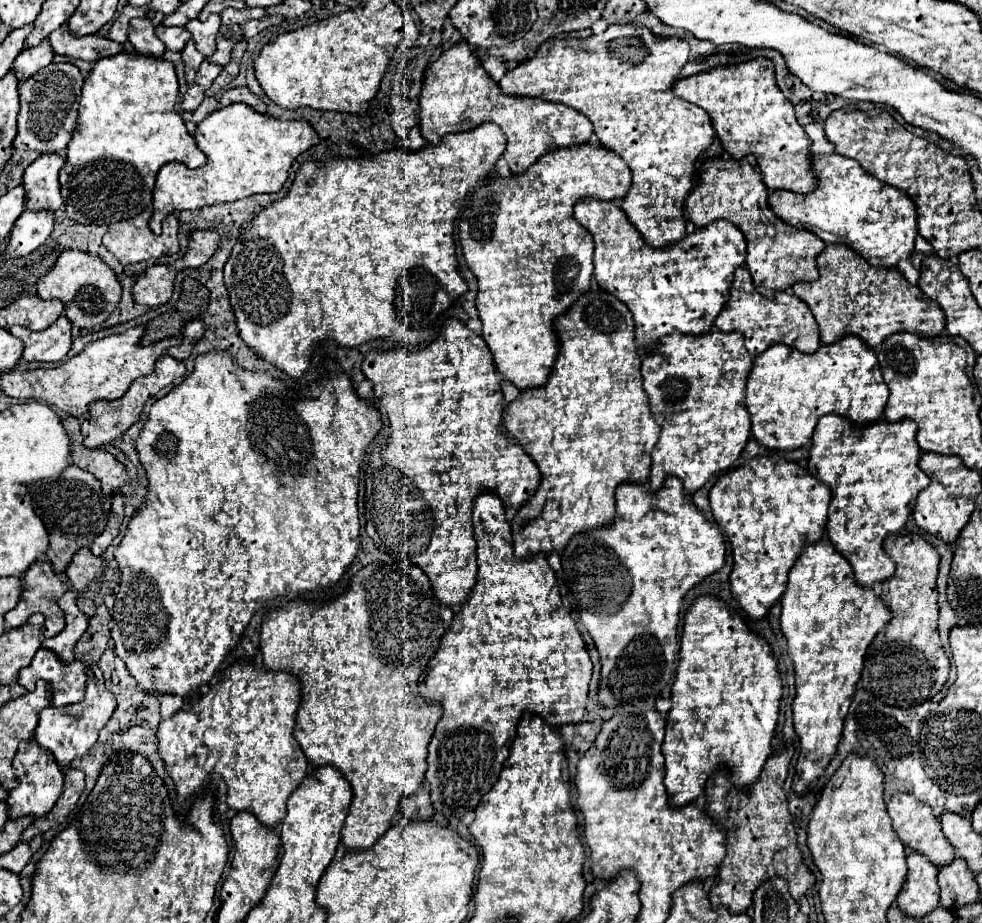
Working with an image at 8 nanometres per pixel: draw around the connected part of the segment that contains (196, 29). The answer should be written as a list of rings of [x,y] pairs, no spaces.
[[[210,14],[206,22],[190,20],[184,28],[192,34],[192,40],[196,42],[196,48],[200,54],[208,58],[216,52],[216,34],[220,28],[220,14]]]

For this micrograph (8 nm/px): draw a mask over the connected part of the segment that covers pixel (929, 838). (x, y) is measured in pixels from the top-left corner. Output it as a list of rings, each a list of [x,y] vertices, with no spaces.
[[[894,792],[890,802],[888,802],[888,814],[892,818],[896,834],[900,836],[900,840],[904,842],[906,848],[910,848],[912,852],[922,852],[938,868],[946,866],[946,864],[950,864],[950,860],[954,860],[954,856],[956,856],[954,846],[950,846],[946,836],[942,834],[940,822],[934,816],[934,812],[932,812],[932,808],[928,804],[920,802],[916,796],[912,796],[908,792]]]

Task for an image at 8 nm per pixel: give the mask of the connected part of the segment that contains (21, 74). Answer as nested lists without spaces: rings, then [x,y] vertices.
[[[42,40],[42,44],[34,48],[26,48],[18,54],[18,58],[12,64],[12,72],[16,74],[18,82],[24,82],[32,78],[40,68],[48,66],[52,58],[54,58],[54,52],[50,52],[50,48],[46,48],[46,40]]]

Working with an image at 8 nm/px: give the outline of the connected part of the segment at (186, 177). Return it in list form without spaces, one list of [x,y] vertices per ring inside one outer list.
[[[236,102],[222,110],[214,110],[198,122],[194,140],[206,154],[204,166],[190,170],[180,162],[168,162],[156,174],[156,186],[152,192],[154,212],[148,222],[154,234],[160,234],[162,218],[168,214],[232,202],[258,192],[278,192],[284,186],[288,168],[296,156],[318,144],[318,134],[304,120],[282,122]]]

